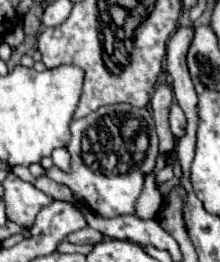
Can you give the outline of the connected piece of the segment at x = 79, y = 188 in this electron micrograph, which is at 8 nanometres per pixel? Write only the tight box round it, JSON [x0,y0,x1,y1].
[47,104,159,218]

